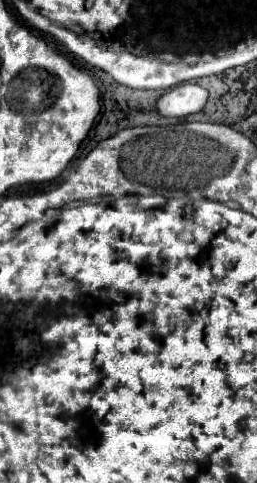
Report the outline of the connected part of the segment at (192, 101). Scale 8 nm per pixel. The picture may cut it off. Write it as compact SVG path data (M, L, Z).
M182 83L170 89L168 93L164 93L158 99L156 109L164 117L186 117L202 111L206 99L208 99L208 91L204 87L196 83Z

